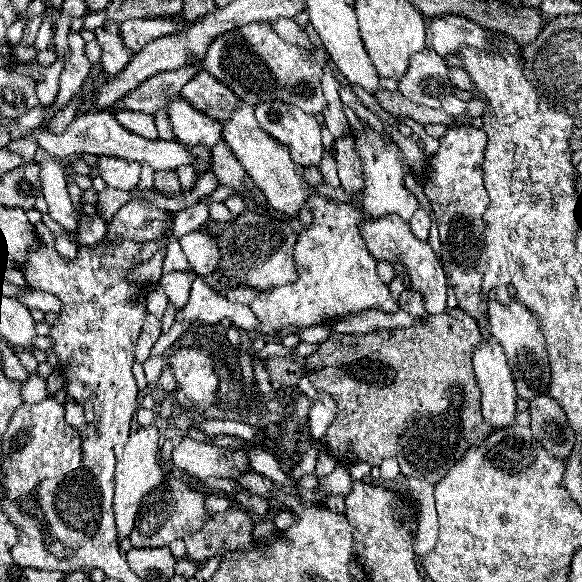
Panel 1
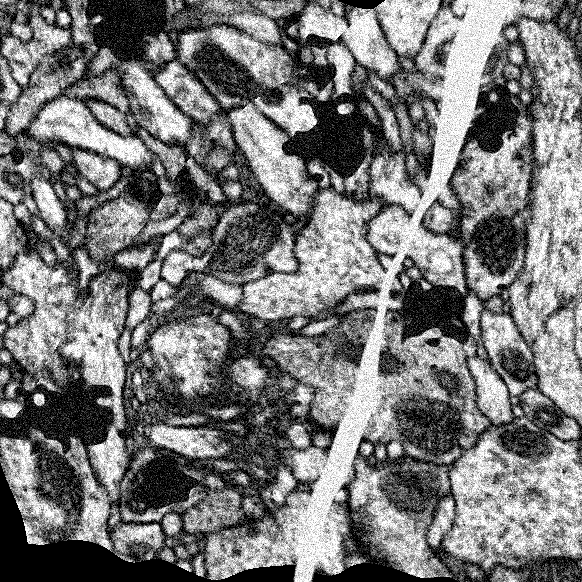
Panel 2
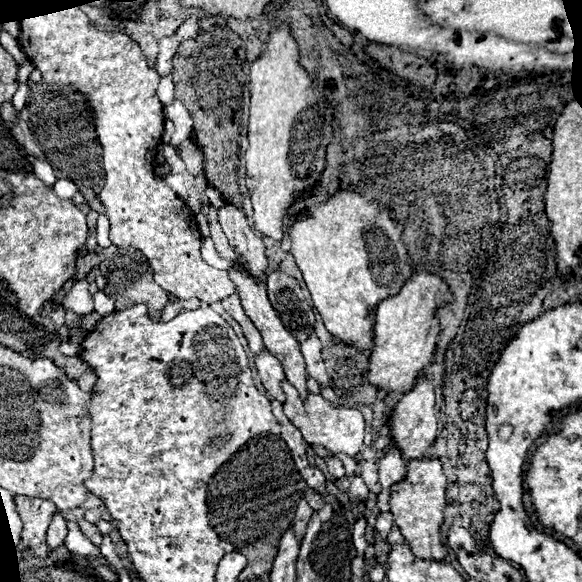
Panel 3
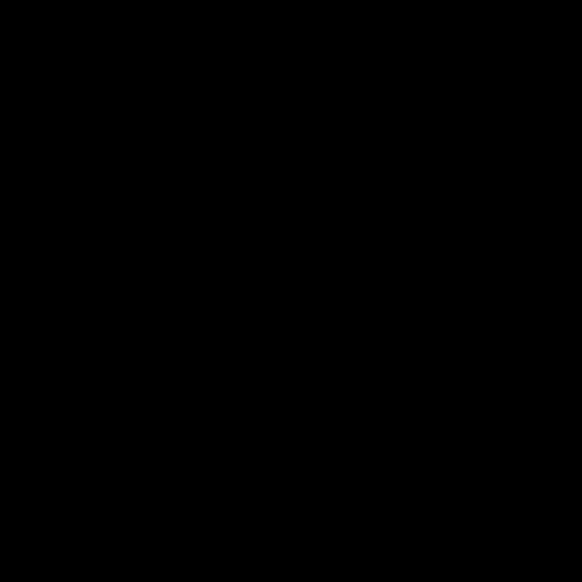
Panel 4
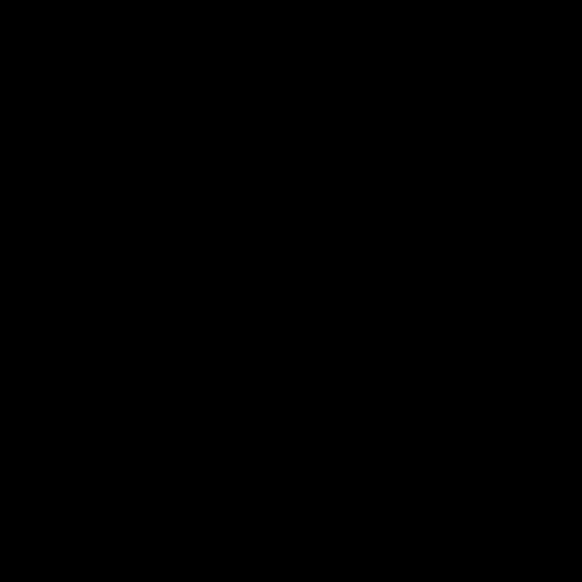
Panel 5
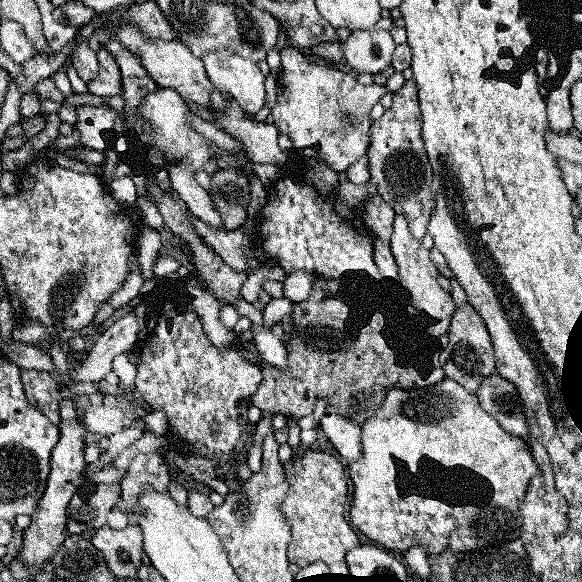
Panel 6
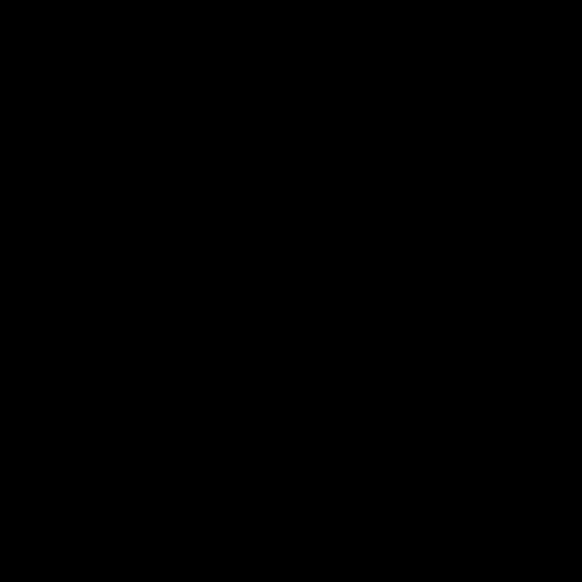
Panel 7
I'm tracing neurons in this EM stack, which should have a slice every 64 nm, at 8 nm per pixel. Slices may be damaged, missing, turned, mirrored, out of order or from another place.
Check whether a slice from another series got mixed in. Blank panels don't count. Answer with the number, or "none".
3

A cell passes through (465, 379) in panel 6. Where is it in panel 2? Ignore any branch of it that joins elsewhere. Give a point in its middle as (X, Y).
(511, 357)

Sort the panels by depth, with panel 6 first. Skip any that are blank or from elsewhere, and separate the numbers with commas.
6, 1, 2

